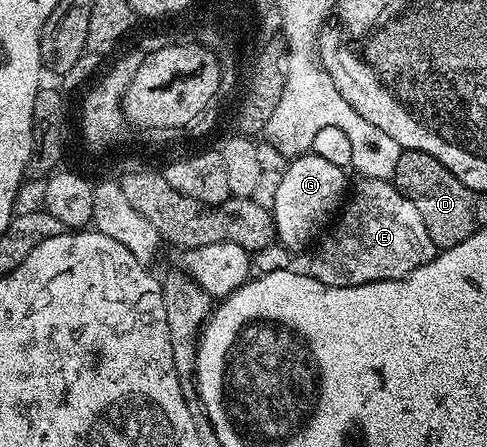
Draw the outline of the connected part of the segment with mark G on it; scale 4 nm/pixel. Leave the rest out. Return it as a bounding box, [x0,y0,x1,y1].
[272,154,348,250]

